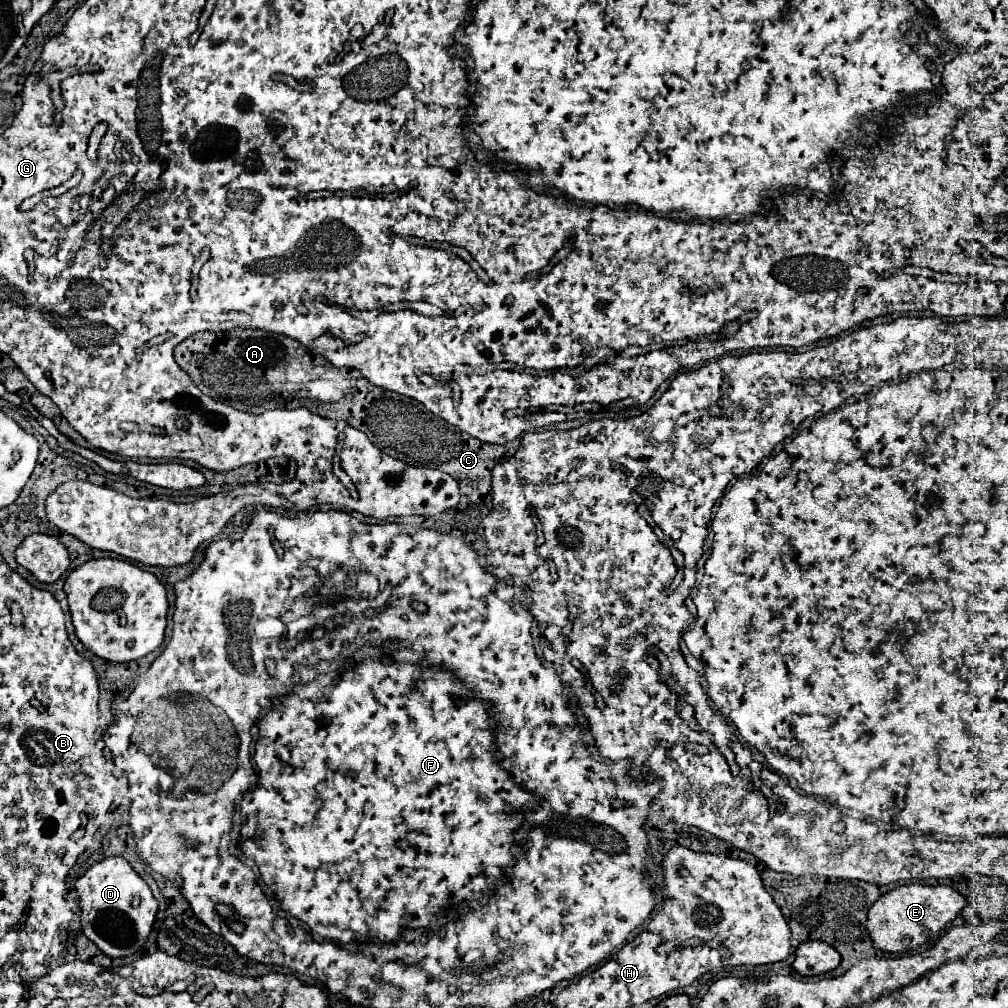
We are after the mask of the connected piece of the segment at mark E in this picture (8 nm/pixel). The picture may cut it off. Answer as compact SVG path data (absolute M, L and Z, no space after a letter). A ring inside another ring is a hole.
M908 884L898 886L868 910L868 932L878 950L884 952L908 952L918 946L930 942L930 938L938 936L956 916L960 916L966 908L968 900L950 886L924 886L924 884Z

